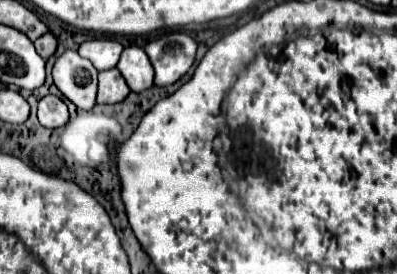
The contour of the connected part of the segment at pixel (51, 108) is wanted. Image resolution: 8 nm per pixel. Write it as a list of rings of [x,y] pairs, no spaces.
[[[45,95],[39,101],[39,111],[37,111],[39,123],[43,127],[61,127],[67,123],[69,119],[69,111],[67,105],[63,103],[63,99],[59,99],[57,95]]]

